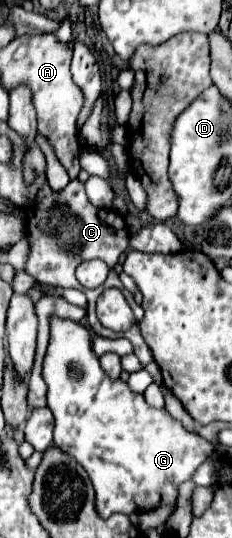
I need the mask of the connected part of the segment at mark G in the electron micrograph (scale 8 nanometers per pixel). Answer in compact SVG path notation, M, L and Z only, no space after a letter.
M52 318L52 324L50 324L50 344L48 344L48 352L44 356L44 362L42 362L42 378L48 386L48 408L52 410L54 414L54 444L58 444L64 452L68 452L70 456L74 456L88 472L92 484L94 484L94 490L96 490L96 510L102 518L108 518L110 514L114 512L124 512L124 514L132 514L132 512L142 512L142 510L154 510L158 506L164 506L164 504L172 504L176 502L178 498L178 486L186 480L192 478L192 474L196 472L196 468L208 460L208 456L212 454L212 444L208 440L204 440L202 436L194 434L194 432L188 432L178 420L174 420L166 410L158 410L158 408L152 408L146 404L144 396L142 394L136 394L128 388L126 382L122 380L112 380L104 374L104 370L100 368L100 362L98 362L98 356L92 352L92 342L90 342L90 332L78 324L78 322L72 322L72 320L62 320L62 318Z

